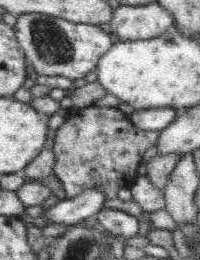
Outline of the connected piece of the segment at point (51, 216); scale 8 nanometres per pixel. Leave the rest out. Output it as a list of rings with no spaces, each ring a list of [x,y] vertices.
[[[100,189],[85,190],[75,199],[65,198],[45,213],[45,218],[52,224],[64,224],[66,227],[81,224],[95,218],[103,209],[107,196]]]

